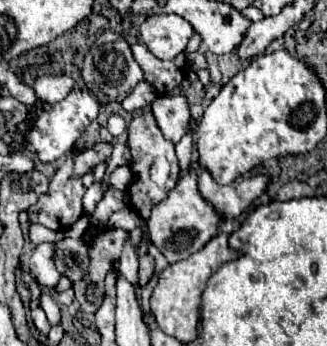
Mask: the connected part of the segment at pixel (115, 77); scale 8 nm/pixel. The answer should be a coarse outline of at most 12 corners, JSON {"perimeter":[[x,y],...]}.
{"perimeter":[[104,31],[82,77],[100,103],[120,103],[144,79],[122,35]]}

